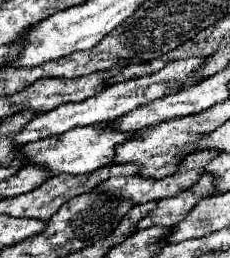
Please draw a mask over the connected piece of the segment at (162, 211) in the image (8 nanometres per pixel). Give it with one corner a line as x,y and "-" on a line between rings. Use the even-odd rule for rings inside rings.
206,173
186,191
168,197
168,199
160,199
156,203
156,207
142,219
136,223
136,231
140,229
148,229
154,225
162,225
162,227
170,227
176,225
178,221
182,221
182,217
186,217
186,213
202,199
214,195
210,193
210,177
206,177

